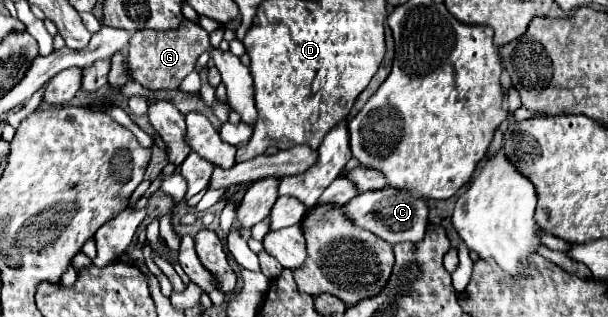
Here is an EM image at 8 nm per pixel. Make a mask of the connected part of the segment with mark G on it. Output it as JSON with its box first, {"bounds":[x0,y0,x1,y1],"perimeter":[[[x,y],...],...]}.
{"bounds":[127,19,209,89],"perimeter":[[[183,19],[179,31],[137,31],[129,43],[127,69],[131,79],[145,89],[177,89],[193,71],[195,61],[203,51],[209,51],[209,33],[197,23]]]}

